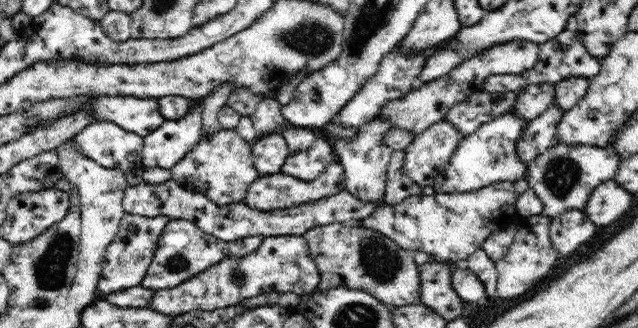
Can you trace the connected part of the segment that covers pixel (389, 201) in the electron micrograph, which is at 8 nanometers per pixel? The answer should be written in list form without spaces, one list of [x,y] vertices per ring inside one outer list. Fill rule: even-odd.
[[[403,150],[394,151],[387,168],[387,183],[383,193],[383,203],[387,205],[399,204],[411,195],[421,193],[422,187],[401,172],[401,165],[403,165]]]

